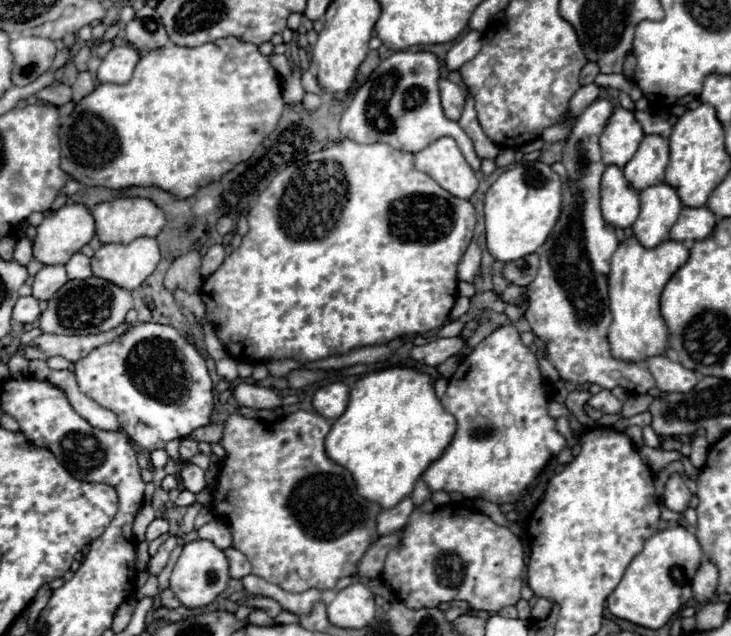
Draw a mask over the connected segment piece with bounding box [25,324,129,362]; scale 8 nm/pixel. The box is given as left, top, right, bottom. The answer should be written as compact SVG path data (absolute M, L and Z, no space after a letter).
M121 324L119 328L111 332L103 332L97 336L51 336L51 334L41 334L35 338L35 344L25 346L25 358L41 358L47 360L51 356L63 356L69 362L77 362L83 356L87 356L93 348L113 340L115 336L123 334L129 328L129 324Z

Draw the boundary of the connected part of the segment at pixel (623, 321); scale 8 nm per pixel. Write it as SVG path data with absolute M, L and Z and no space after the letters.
M633 236L627 238L623 244L619 244L617 252L611 258L611 272L609 272L609 308L613 314L613 322L609 326L609 344L611 344L611 354L617 360L623 362L643 362L647 356L659 356L665 354L669 346L669 332L667 324L659 312L659 298L669 282L669 278L677 272L679 266L687 262L689 250L685 244L675 242L675 240L665 240L655 248L643 248Z

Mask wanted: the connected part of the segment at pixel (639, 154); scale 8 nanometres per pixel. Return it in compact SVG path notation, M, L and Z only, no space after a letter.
M645 136L635 152L635 156L623 168L627 182L637 190L661 184L665 176L665 166L669 162L669 144L661 136Z

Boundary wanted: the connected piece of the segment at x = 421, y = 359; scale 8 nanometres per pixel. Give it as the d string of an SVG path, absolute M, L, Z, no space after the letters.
M437 338L423 346L415 346L411 350L411 358L425 366L439 366L451 356L457 356L463 350L463 338Z

